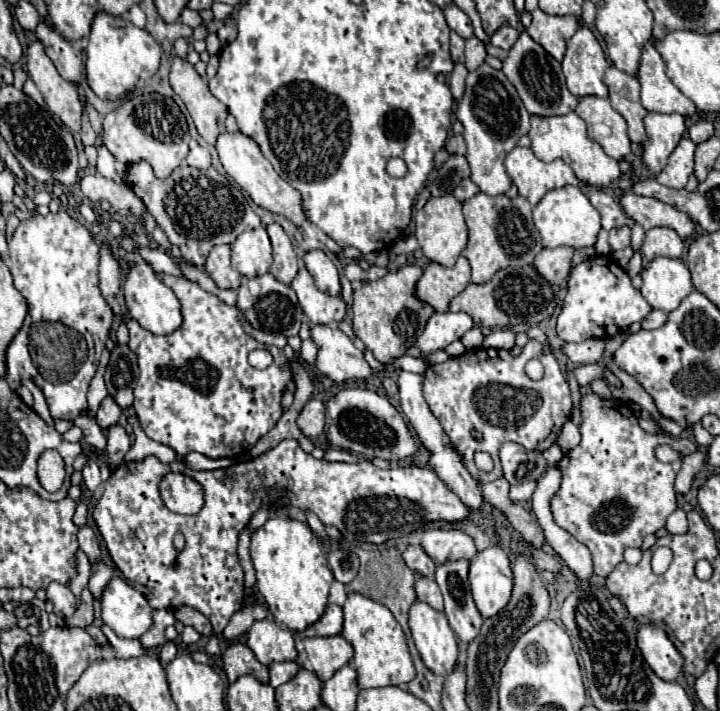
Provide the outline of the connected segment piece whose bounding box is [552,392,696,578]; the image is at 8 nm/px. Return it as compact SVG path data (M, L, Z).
M584 392L580 400L582 410L582 422L580 422L580 444L570 450L558 464L562 470L562 486L552 502L552 514L558 526L574 534L582 544L586 544L592 552L594 560L594 574L606 576L614 566L618 566L624 560L626 548L640 548L642 540L648 534L654 534L656 530L664 528L666 518L676 510L676 492L674 492L674 478L680 470L680 460L662 464L654 458L654 448L658 444L670 444L676 448L682 456L696 450L696 444L690 438L674 438L670 434L648 434L640 428L638 418L628 408L626 402L620 400L604 400L594 392Z

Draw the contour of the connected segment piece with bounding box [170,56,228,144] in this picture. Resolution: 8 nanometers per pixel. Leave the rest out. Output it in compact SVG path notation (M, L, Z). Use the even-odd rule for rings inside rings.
M174 56L172 68L170 68L170 84L186 104L198 128L198 134L208 144L214 144L218 130L224 128L228 110L222 102L218 102L218 98L210 94L206 78L202 78L188 60Z

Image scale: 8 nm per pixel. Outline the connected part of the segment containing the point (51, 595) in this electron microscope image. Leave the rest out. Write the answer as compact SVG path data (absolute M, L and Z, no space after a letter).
M52 582L48 588L46 588L46 598L54 604L54 614L62 620L70 618L76 610L76 598L72 594L72 590L66 586L66 584L60 584L60 582Z

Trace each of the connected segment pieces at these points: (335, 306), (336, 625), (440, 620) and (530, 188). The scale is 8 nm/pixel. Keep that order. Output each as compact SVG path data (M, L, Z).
M300 268L296 278L290 282L290 288L298 294L298 302L308 316L312 324L336 324L346 316L346 304L344 300L330 298L328 294L322 294L310 276L306 268Z
M328 604L322 618L318 622L314 622L312 626L308 626L302 632L296 632L298 638L304 636L334 636L342 632L342 608L336 604Z
M416 600L410 606L410 632L424 664L434 674L450 674L458 660L458 642L444 612Z
M516 146L504 160L506 170L512 182L518 188L518 194L524 196L532 206L536 206L548 190L562 188L566 184L576 186L578 178L572 168L562 162L542 162L534 156L530 148Z

